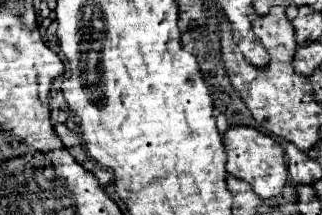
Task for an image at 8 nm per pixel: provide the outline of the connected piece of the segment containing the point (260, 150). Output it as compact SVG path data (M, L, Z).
M236 125L236 127L230 127L226 133L224 133L224 147L226 147L226 153L228 153L228 163L226 163L226 171L232 175L232 177L238 177L238 179L244 179L246 183L252 185L254 193L262 199L274 199L276 195L280 195L286 179L288 179L288 171L286 171L286 159L284 159L284 149L282 145L254 129L254 127L246 127L246 125Z

